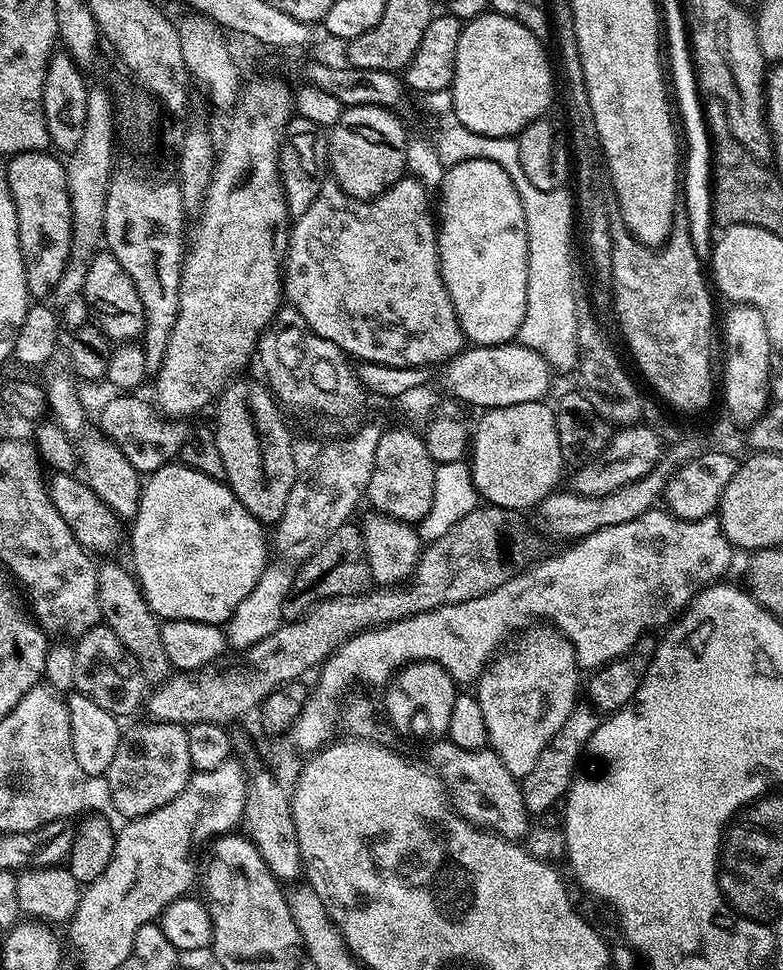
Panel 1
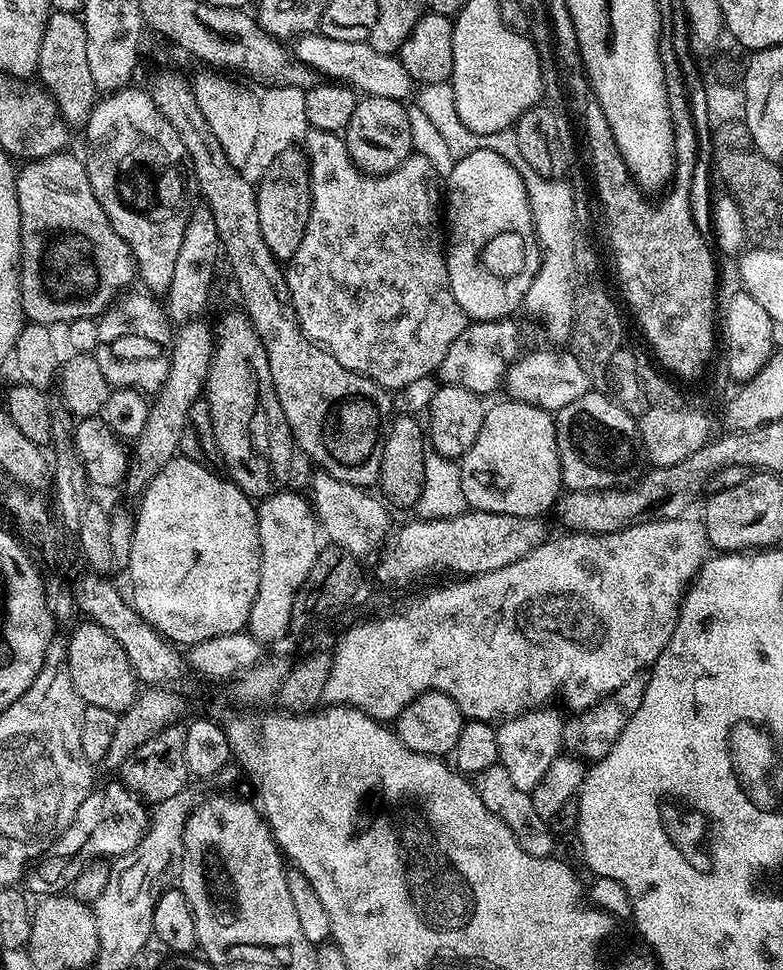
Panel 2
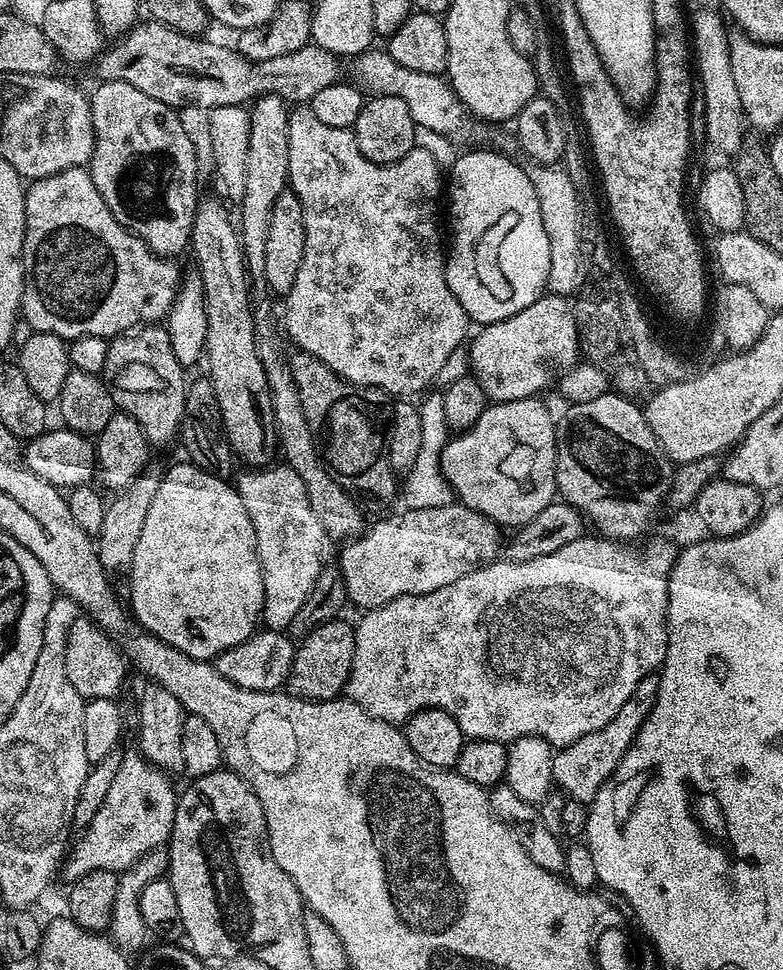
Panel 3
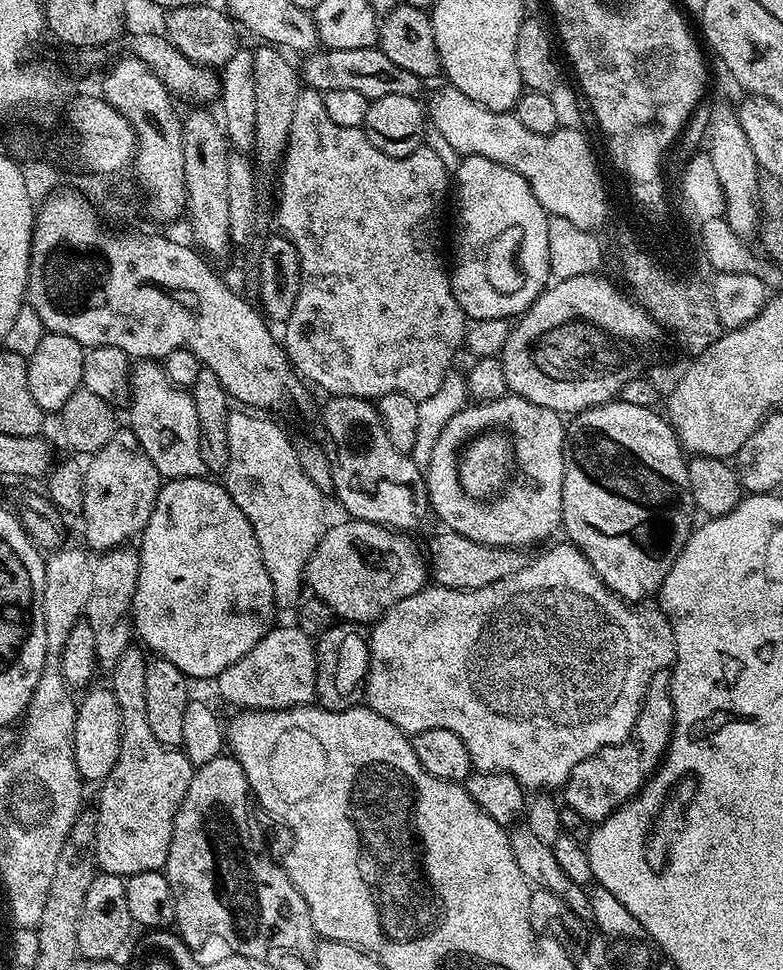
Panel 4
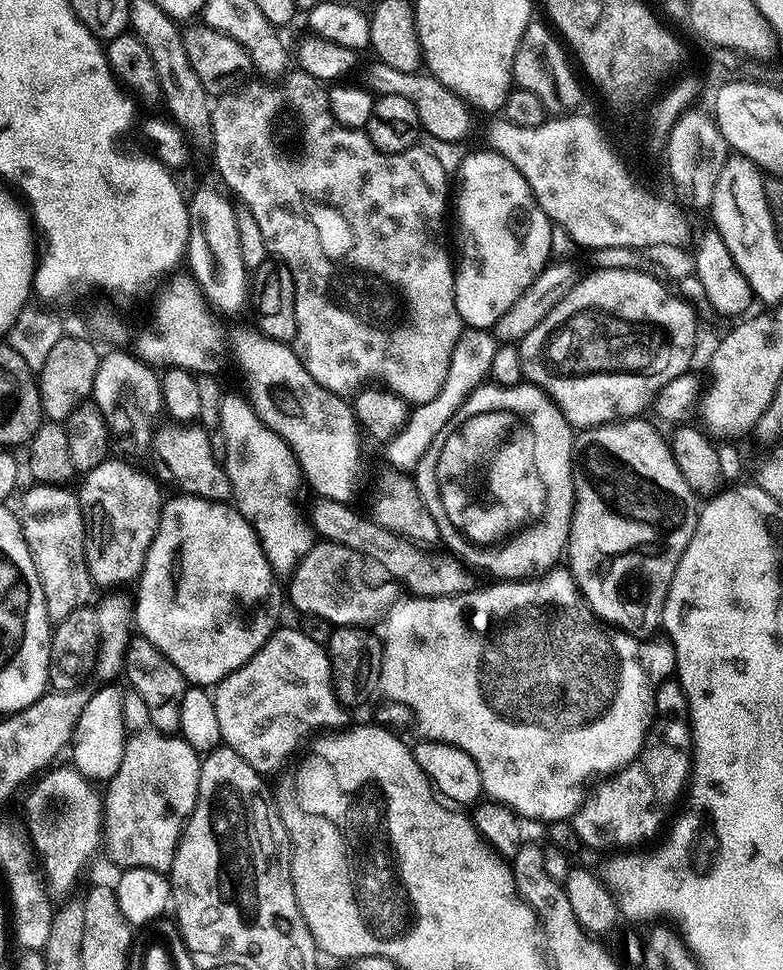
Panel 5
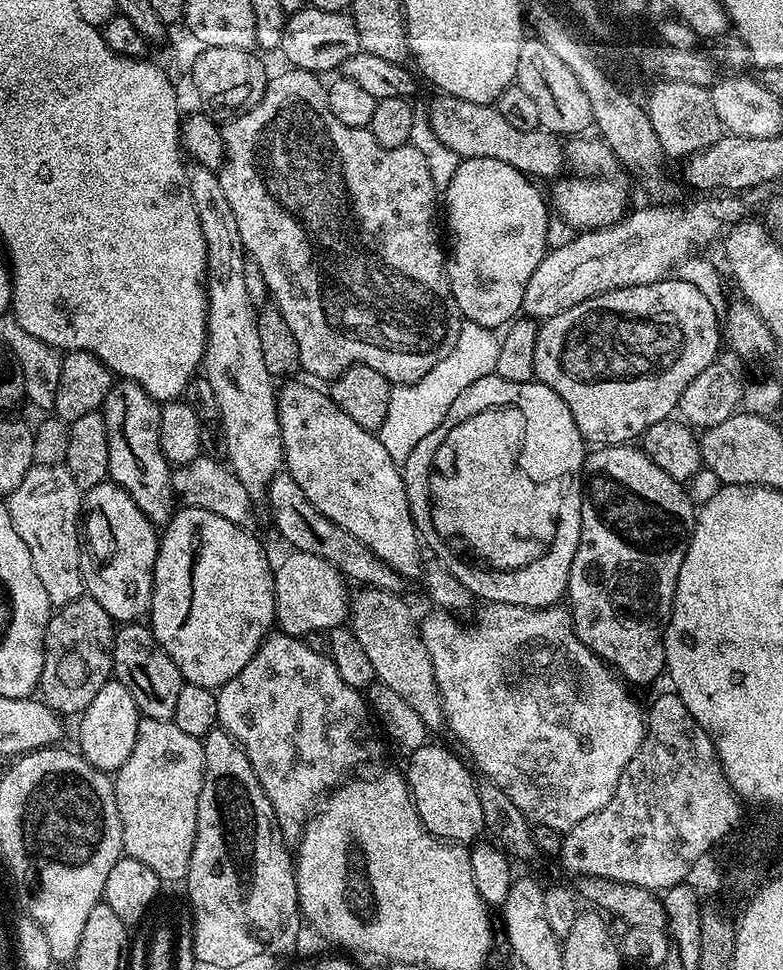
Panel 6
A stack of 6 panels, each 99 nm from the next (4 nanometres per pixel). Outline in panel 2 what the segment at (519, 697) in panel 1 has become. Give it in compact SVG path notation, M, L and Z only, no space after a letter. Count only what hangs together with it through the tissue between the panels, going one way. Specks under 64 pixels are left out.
M541 706L522 712L518 716L505 719L496 728L500 763L510 773L514 786L529 794L536 789L538 782L542 782L546 770L550 770L550 762L554 762L554 758L562 752L566 726L562 720L560 722L559 714L550 709L551 707Z

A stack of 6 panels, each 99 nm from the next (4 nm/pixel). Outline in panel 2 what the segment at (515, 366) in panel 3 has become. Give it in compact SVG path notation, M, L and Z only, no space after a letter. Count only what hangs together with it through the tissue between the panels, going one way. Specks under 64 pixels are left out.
M515 319L478 320L469 323L467 328L454 338L450 350L446 350L446 358L437 366L435 375L440 384L460 384L466 390L476 392L482 398L492 392L504 380L504 371L521 355L520 328Z

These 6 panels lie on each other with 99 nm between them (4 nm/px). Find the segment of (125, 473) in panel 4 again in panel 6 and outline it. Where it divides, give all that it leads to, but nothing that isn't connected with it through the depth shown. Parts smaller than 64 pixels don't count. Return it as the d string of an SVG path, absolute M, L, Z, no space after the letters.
M105 482L87 489L82 496L82 552L86 557L86 562L82 563L82 578L84 579L84 590L87 595L98 602L98 606L102 606L102 610L106 610L106 614L113 622L136 622L141 618L149 615L152 607L152 568L156 565L156 552L160 549L160 541L158 539L157 525L152 524L139 506L134 502L134 498L127 492L125 488L121 488L115 482Z

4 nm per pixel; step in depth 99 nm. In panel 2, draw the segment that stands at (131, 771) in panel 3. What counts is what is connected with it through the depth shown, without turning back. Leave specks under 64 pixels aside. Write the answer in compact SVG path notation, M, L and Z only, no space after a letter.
M122 782L115 783L108 784L105 788L97 787L88 795L86 802L78 806L70 826L66 826L66 830L60 832L31 869L30 879L27 881L29 893L37 892L37 897L40 898L67 893L74 878L78 878L80 871L91 860L125 856L139 842L148 828L149 805Z

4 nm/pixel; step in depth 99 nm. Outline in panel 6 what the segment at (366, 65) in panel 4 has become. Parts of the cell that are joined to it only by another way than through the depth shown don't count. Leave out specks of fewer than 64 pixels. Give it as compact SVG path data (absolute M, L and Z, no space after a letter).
M443 94L437 95L437 97L437 100L426 109L428 121L434 130L434 134L438 134L438 142L442 142L444 146L450 146L450 150L454 150L454 154L458 154L461 160L498 158L498 162L506 162L510 166L514 166L514 170L524 173L529 178L552 176L559 170L560 148L556 145L558 140L553 133L543 130L534 132L518 130L515 126L510 126L510 122L506 122L506 118L502 118L502 114L498 114L495 106L490 104L466 102L462 98L454 98Z

